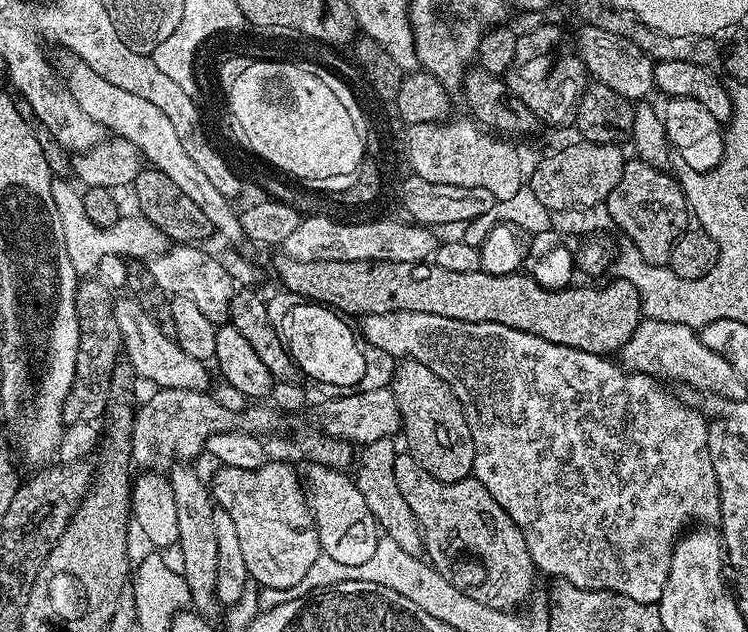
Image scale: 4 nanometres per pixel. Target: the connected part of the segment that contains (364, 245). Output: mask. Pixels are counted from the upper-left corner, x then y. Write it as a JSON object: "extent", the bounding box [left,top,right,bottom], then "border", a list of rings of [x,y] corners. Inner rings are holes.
{"extent":[282,214,437,262],"border":[[[308,214],[301,219],[282,245],[285,256],[306,262],[410,262],[427,261],[436,250],[437,237],[422,224],[406,222],[332,222],[325,214]]]}

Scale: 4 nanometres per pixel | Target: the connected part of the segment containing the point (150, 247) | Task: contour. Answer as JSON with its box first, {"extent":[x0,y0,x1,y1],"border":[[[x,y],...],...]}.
{"extent":[52,178,169,278],"border":[[[64,178],[53,179],[52,193],[54,206],[58,206],[58,218],[62,222],[62,234],[66,237],[66,254],[70,254],[70,262],[74,265],[77,277],[84,278],[87,272],[95,273],[99,260],[106,254],[147,261],[169,247],[169,239],[164,236],[162,230],[152,225],[149,217],[144,214],[121,215],[120,220],[109,228],[94,226],[94,222],[90,222],[89,216],[86,215],[86,206],[82,206],[81,193],[75,192],[68,182]]]}

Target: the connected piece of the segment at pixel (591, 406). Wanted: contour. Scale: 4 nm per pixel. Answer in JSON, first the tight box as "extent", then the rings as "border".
{"extent":[362,310,720,605],"border":[[[414,310],[370,314],[363,317],[362,324],[364,339],[378,346],[378,350],[386,350],[386,354],[393,358],[417,360],[422,362],[422,366],[430,366],[430,370],[434,370],[434,374],[438,374],[438,378],[445,380],[450,390],[454,390],[458,402],[464,407],[468,425],[472,428],[472,471],[475,479],[480,480],[482,486],[490,490],[490,498],[494,498],[494,502],[498,502],[498,506],[502,506],[502,510],[510,514],[522,538],[526,540],[526,550],[530,550],[530,558],[543,575],[545,572],[548,578],[565,580],[586,590],[617,592],[634,598],[634,602],[659,605],[666,578],[670,574],[672,551],[677,540],[689,526],[712,526],[720,519],[718,478],[714,474],[714,462],[710,462],[708,453],[710,424],[707,424],[709,421],[701,411],[695,412],[694,409],[679,404],[666,389],[659,388],[656,385],[659,383],[650,375],[627,372],[611,359],[574,350],[570,346],[546,342],[546,338],[514,330],[510,326],[490,322],[458,322],[454,318],[442,318],[442,314],[422,314]]]}

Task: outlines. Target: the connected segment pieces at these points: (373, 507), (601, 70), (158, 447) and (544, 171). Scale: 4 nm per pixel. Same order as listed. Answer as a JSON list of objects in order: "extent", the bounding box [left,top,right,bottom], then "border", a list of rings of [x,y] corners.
[{"extent":[354,438,425,556],"border":[[[378,438],[378,442],[363,445],[358,452],[354,479],[362,498],[366,498],[366,506],[370,506],[370,514],[374,514],[376,527],[382,530],[387,539],[398,542],[398,546],[402,546],[406,554],[420,556],[425,551],[424,530],[420,527],[414,510],[406,506],[406,498],[402,498],[398,481],[394,478],[394,458],[398,455],[396,442],[392,438]]]},{"extent":[574,24,656,102],"border":[[[584,24],[581,29],[581,32],[574,36],[574,47],[581,58],[584,59],[584,68],[587,70],[589,77],[595,83],[610,86],[610,90],[622,94],[622,98],[633,102],[647,101],[648,95],[653,95],[656,86],[654,82],[656,64],[652,57],[647,56],[642,50],[638,50],[638,46],[634,46],[634,42],[630,42],[630,38],[622,38],[619,34],[610,34],[610,30],[602,30],[593,24]]]},{"extent":[132,388,237,470],"border":[[[156,388],[153,396],[136,408],[132,431],[132,464],[140,470],[168,470],[174,462],[192,462],[199,452],[205,451],[208,439],[219,432],[230,432],[237,427],[237,413],[226,406],[218,406],[215,395],[194,390]]]},{"extent":[530,143,626,213],"border":[[[575,143],[566,145],[561,152],[550,153],[545,160],[538,161],[536,169],[530,172],[534,198],[538,198],[538,202],[542,202],[549,213],[604,204],[610,190],[618,186],[618,178],[622,178],[626,155],[620,144]]]}]

